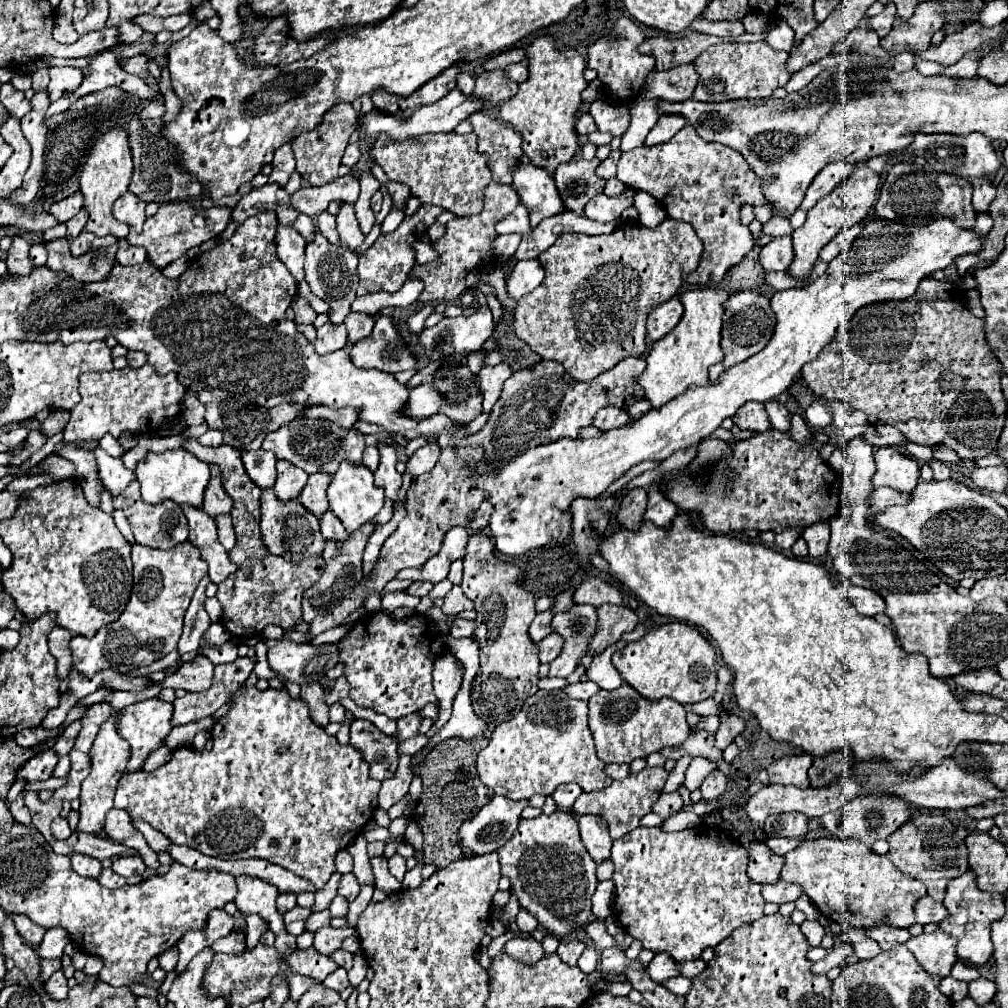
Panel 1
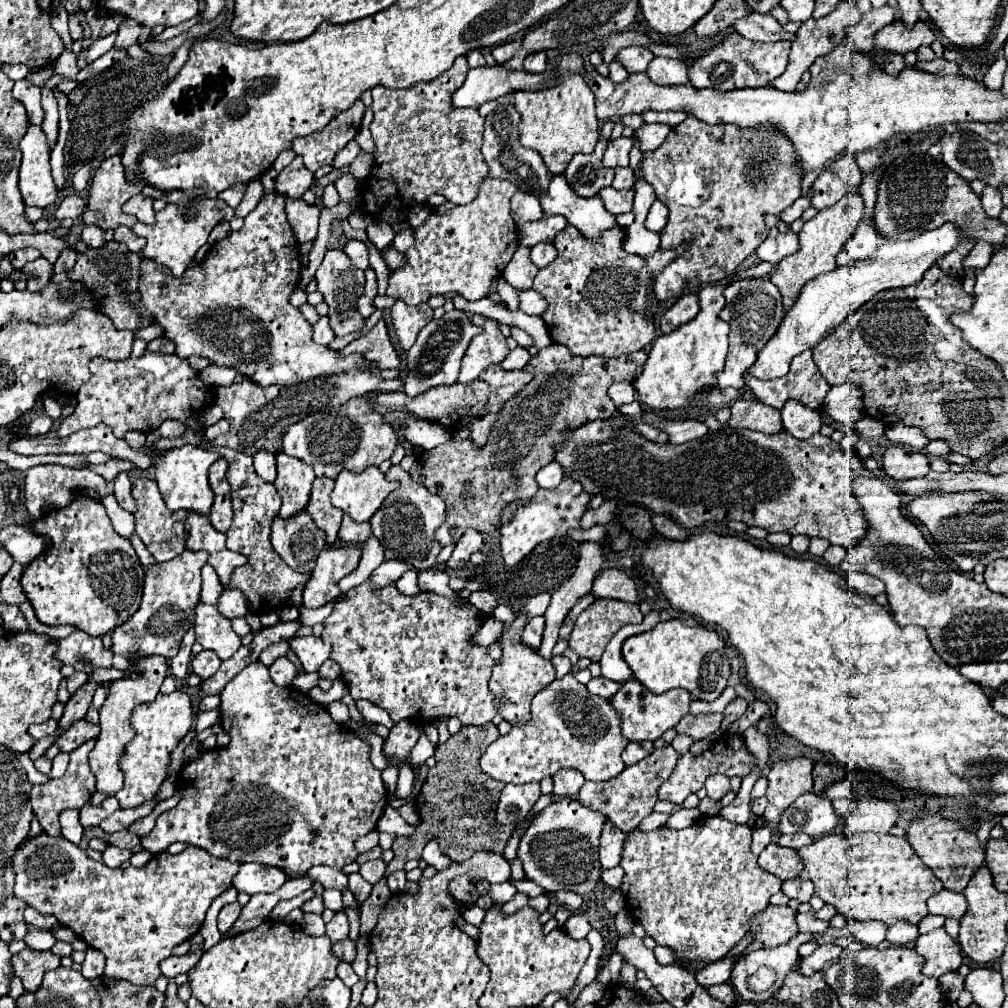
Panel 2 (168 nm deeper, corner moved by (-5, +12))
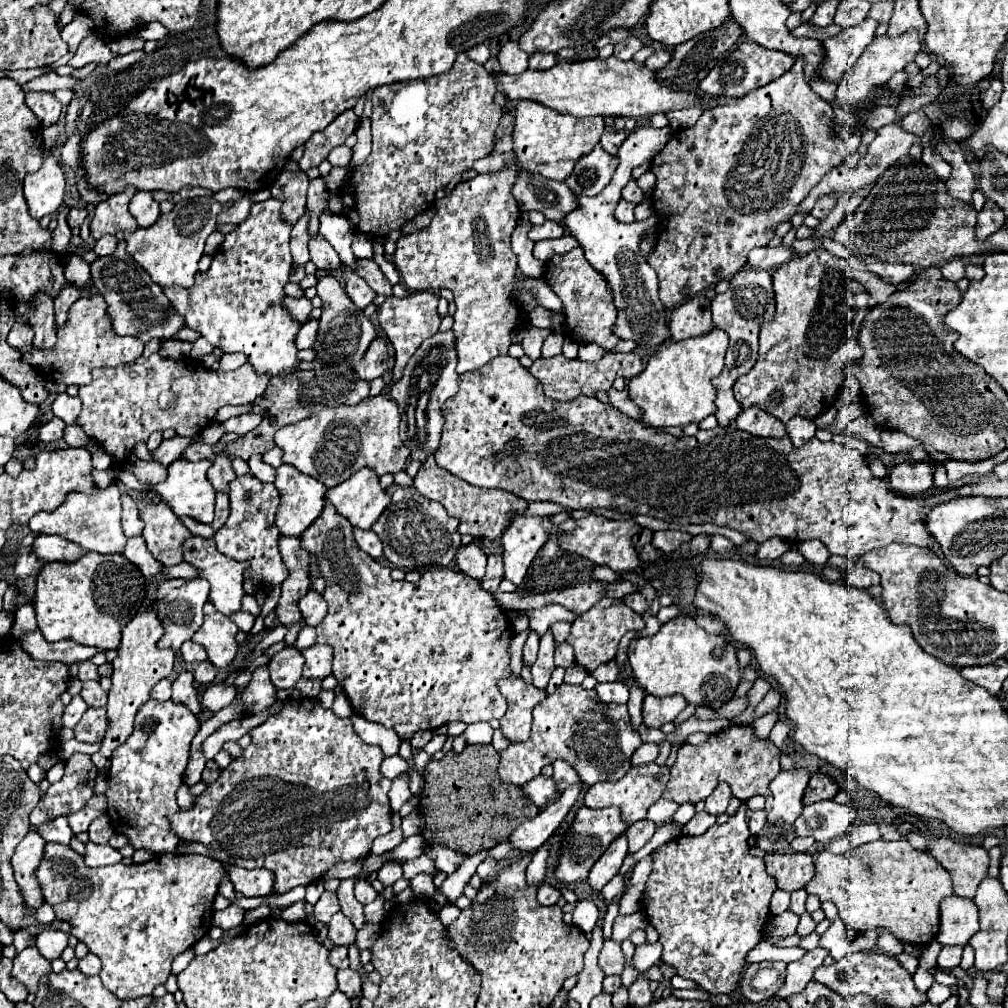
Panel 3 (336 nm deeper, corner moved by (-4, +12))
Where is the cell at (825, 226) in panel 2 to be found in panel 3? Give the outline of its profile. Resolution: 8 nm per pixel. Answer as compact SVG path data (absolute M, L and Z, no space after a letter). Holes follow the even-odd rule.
M821 247L809 251L809 253L803 255L801 259L793 259L793 261L789 261L789 263L777 267L777 271L773 273L775 317L773 317L773 321L767 321L765 325L761 325L761 333L759 333L759 357L757 357L755 367L753 367L747 375L739 377L739 379L735 381L735 387L733 387L733 389L735 389L735 399L741 403L743 409L757 405L757 407L761 407L765 413L769 413L769 415L777 417L779 421L787 423L787 421L789 421L791 417L795 417L795 415L801 415L801 417L813 421L817 415L821 415L823 411L827 411L827 409L833 407L833 403L835 403L835 399L837 399L837 395L839 395L839 387L843 387L843 383L845 383L845 379L847 379L845 369L849 369L849 365L857 365L857 361L863 357L863 349L861 349L861 345L857 345L857 333L861 331L861 321L865 319L865 313L869 311L869 293L867 293L867 289L861 285L861 295L853 295L853 279L847 277L847 269L849 269L849 261L845 261L845 259L841 259L841 257L837 257L837 255L831 255L831 253L827 253L825 249L821 249Z

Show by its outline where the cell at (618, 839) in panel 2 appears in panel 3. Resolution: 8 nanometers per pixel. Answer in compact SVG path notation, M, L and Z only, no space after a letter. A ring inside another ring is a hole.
M621 835L607 847L603 857L591 867L589 879L587 879L589 887L595 891L601 891L619 873L619 867L625 857L627 857L627 837Z

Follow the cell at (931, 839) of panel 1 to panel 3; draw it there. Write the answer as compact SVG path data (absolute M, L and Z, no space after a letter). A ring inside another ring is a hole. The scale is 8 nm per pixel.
M949 837L929 839L929 855L933 855L951 875L955 895L973 899L977 885L987 877L989 853L983 847L961 845Z

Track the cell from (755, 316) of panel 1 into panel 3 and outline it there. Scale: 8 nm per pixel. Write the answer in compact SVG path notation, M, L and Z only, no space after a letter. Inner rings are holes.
M741 269L733 275L729 289L723 295L717 295L711 301L713 323L727 333L729 347L725 355L725 367L719 377L713 379L713 387L717 389L717 421L721 427L729 427L729 423L741 413L741 405L733 397L733 383L737 377L749 373L757 361L757 335L763 321L769 321L775 315L775 297L771 285L771 273L759 269Z

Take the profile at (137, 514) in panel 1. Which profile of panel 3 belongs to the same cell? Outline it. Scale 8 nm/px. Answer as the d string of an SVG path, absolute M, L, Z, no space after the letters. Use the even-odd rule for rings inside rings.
M165 503L147 505L147 509L141 511L141 519L145 521L143 539L153 557L159 559L165 567L179 565L183 561L181 545L191 537L189 529Z

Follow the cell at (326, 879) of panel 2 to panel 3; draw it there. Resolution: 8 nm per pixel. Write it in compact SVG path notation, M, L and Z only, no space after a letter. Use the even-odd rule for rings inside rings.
M343 879L341 887L337 889L337 895L339 895L339 903L341 903L343 913L351 919L355 929L363 929L365 927L365 913L363 913L363 905L359 905L359 901L353 897L353 885L355 885L355 879Z

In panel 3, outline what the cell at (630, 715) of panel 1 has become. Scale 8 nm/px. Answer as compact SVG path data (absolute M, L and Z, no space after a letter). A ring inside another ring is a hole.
M647 695L643 701L643 723L647 727L659 729L663 723L673 721L685 709L685 705L687 701L681 695L663 697L663 699Z

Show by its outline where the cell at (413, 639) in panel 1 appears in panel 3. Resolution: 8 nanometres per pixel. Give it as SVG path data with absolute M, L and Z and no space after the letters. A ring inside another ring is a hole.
M325 505L321 517L301 535L301 547L309 553L313 553L317 557L317 565L319 565L319 573L321 577L327 581L327 587L325 587L325 601L329 603L329 611L325 615L325 619L317 625L317 643L323 643L323 645L329 645L335 649L335 657L333 657L333 677L339 681L339 685L343 687L345 695L349 697L351 701L351 707L353 707L353 713L365 717L367 721L373 721L373 723L381 723L393 731L397 731L397 735L403 739L403 741L411 741L411 737L421 731L421 729L437 729L449 721L463 721L463 723L479 723L479 721L491 721L491 719L501 719L507 711L507 699L501 695L499 687L497 687L497 681L499 679L505 679L505 677L511 677L513 671L511 671L511 665L509 665L509 643L515 635L513 631L513 623L507 621L505 623L505 611L497 605L497 601L493 601L493 595L483 591L481 589L481 583L471 579L471 577L465 577L461 575L459 571L453 571L453 569L431 569L431 571L425 571L421 575L421 579L417 583L407 583L407 581L395 581L391 579L391 569L379 561L375 561L373 557L369 557L367 553L363 553L359 549L359 545L355 543L355 537L353 537L353 527L349 525L349 521L345 521L345 517L341 517L333 505Z

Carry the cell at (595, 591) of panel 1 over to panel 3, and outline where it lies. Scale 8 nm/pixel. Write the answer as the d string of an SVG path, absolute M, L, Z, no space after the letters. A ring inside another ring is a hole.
M637 591L637 593L631 593L631 595L627 595L625 599L625 605L629 605L635 613L639 613L639 615L643 615L647 609L649 609L649 603L647 603L647 599Z

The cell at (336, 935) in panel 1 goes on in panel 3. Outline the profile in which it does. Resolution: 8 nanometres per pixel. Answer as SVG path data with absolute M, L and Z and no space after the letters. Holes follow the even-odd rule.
M343 913L333 915L329 923L329 939L333 941L333 945L351 945L355 941L355 935L357 935L357 929Z

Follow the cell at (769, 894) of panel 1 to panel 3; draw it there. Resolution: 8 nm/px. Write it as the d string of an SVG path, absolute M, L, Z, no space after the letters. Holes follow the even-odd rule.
M805 889L793 891L793 893L791 893L791 905L789 905L789 909L791 909L793 913L797 913L797 915L803 915L803 913L805 913L805 899L807 899Z

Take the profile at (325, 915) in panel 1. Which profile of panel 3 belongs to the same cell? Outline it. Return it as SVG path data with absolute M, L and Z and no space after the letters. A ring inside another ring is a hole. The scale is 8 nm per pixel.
M299 901L299 903L293 903L289 905L287 909L283 909L283 915L281 915L285 921L303 921L305 919L305 903Z

